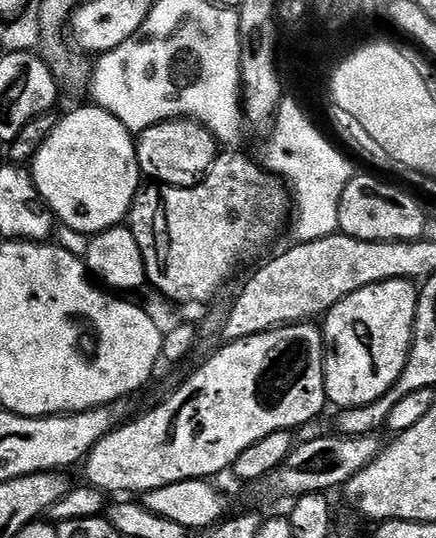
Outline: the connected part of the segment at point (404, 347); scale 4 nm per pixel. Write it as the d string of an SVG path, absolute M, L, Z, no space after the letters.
M409 278L384 279L344 295L325 311L320 323L323 380L326 399L334 407L362 406L395 384L412 340L417 293Z

